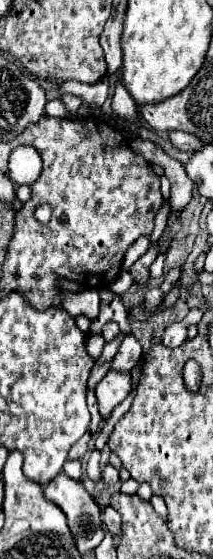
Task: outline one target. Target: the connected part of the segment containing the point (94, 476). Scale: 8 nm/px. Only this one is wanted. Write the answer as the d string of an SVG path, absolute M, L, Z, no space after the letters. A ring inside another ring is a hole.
M94 449L87 463L87 469L86 469L87 476L94 482L100 480L102 475L100 458L101 458L100 451Z

